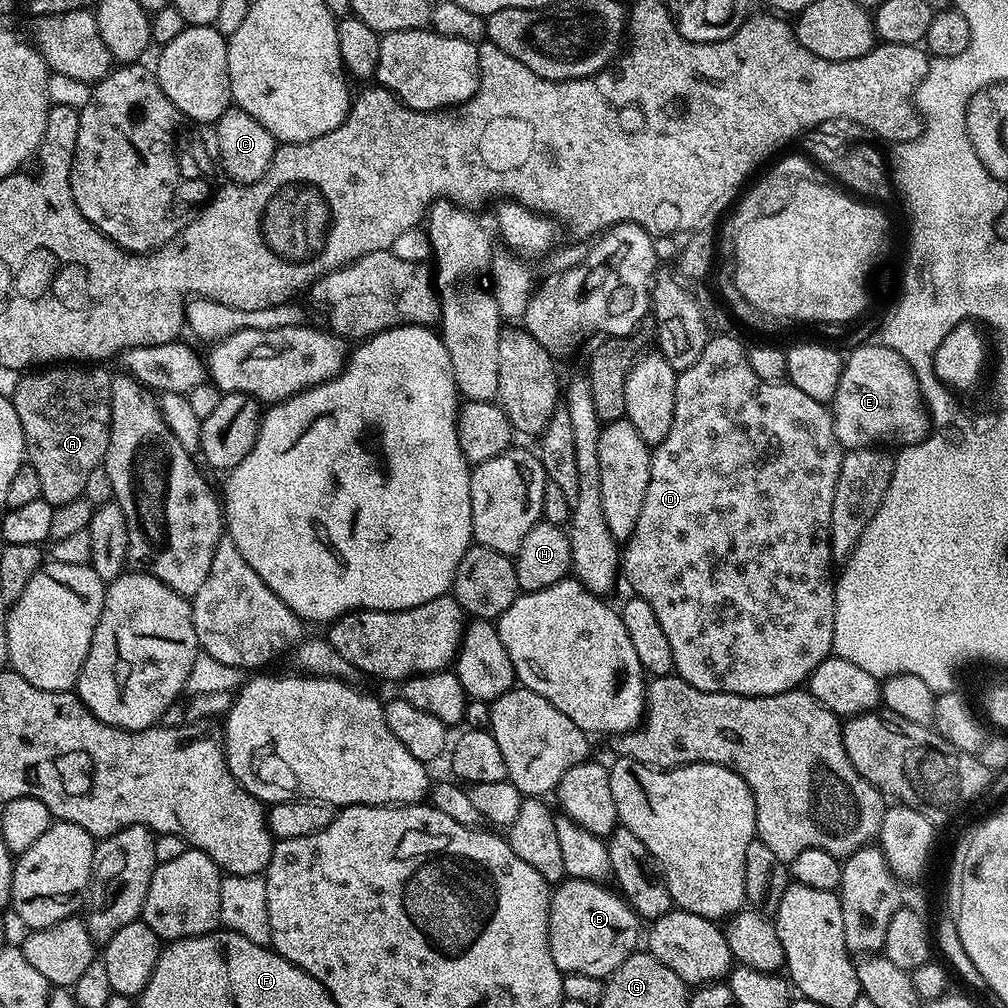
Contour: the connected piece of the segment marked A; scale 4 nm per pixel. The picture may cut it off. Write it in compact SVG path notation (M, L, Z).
M48 366L43 370L32 370L27 374L20 376L18 386L11 396L11 402L14 410L18 414L18 422L22 422L22 434L24 435L24 447L26 449L26 460L34 466L38 473L38 478L42 482L42 499L47 504L59 506L66 502L74 502L81 499L84 495L84 487L89 475L93 473L94 468L103 465L104 455L110 442L110 430L112 429L112 407L110 398L112 397L113 373L108 373L104 366Z

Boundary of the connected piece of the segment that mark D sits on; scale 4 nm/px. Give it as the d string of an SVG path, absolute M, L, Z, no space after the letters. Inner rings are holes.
M713 335L708 345L702 350L698 362L694 366L684 369L676 377L676 393L674 394L674 422L670 422L670 434L662 438L662 442L651 449L652 465L650 466L650 486L646 486L646 502L642 502L642 514L638 514L638 526L634 526L634 534L623 545L622 548L622 576L628 579L631 591L640 596L654 609L658 622L662 622L662 630L666 639L670 641L670 650L674 654L674 672L681 676L690 686L694 686L703 692L729 692L739 696L773 696L799 689L807 681L808 676L818 667L827 656L833 655L832 639L834 638L834 610L836 609L836 585L834 583L834 572L832 576L832 543L830 542L830 522L832 521L832 507L834 506L834 490L838 482L838 470L844 457L840 447L836 431L832 425L831 411L821 401L810 398L810 394L802 394L793 384L781 382L771 384L760 380L758 374L748 361L745 345L740 345L732 336Z

